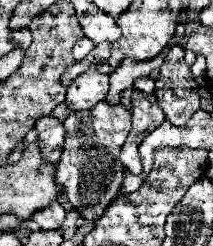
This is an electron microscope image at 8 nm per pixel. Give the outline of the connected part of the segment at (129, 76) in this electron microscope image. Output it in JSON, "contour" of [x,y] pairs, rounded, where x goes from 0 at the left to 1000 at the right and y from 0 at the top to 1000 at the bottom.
{"contour":[[[793,179],[779,187],[728,240],[690,248],[638,248],[610,236],[587,236],[568,248],[568,264],[521,297],[521,354],[512,354],[512,378],[502,378],[502,419],[521,427],[549,427],[559,419],[559,394],[568,394],[568,370],[587,362],[624,362],[624,337],[634,321],[653,313],[700,309],[700,297],[718,280],[746,280],[775,244],[793,203],[826,179]]]}

